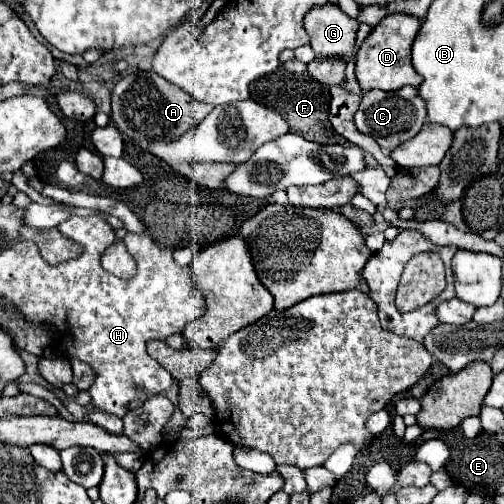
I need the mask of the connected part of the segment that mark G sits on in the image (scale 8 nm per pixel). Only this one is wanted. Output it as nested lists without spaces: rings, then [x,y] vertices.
[[[335,3],[311,7],[303,19],[303,25],[311,35],[311,47],[317,57],[351,59],[359,21],[345,15]]]

